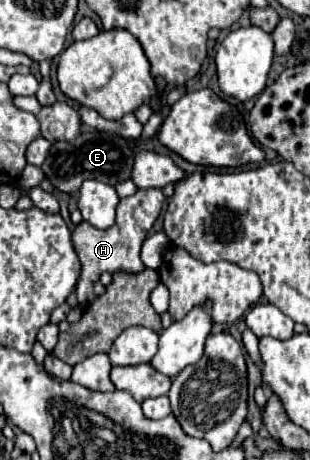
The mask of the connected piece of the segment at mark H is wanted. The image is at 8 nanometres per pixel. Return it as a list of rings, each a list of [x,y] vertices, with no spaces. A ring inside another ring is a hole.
[[[149,188],[149,190],[137,190],[133,196],[121,198],[119,206],[117,206],[117,222],[107,228],[107,230],[99,230],[95,226],[91,226],[89,222],[81,222],[75,230],[73,230],[73,248],[81,260],[81,278],[77,282],[77,300],[79,304],[89,304],[95,298],[93,292],[93,282],[99,280],[101,272],[141,272],[145,266],[139,258],[141,252],[141,244],[149,232],[149,228],[155,224],[161,206],[163,206],[163,192],[161,188]]]

